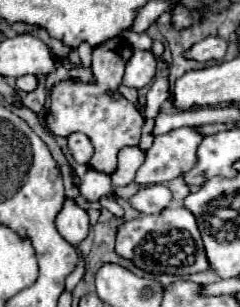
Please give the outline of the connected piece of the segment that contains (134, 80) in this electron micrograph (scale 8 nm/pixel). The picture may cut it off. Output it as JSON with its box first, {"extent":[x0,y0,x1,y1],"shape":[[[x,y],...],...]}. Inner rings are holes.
{"extent":[123,49,157,89],"shape":[[[135,49],[131,59],[129,59],[129,63],[127,63],[123,85],[141,89],[141,87],[145,87],[155,77],[155,71],[157,71],[155,55],[151,51]]]}

